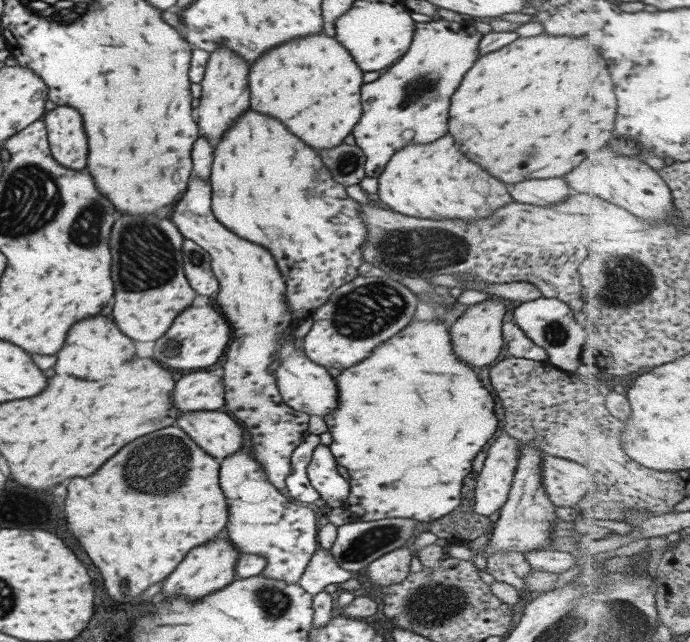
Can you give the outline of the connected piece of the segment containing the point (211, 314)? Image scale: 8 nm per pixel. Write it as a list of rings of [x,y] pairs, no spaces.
[[[209,304],[204,306],[191,305],[173,320],[171,328],[161,338],[157,338],[151,358],[155,362],[169,366],[169,368],[175,368],[173,371],[199,370],[199,368],[208,370],[218,366],[215,362],[227,347],[230,334],[229,322],[225,320],[225,316],[219,310],[215,310]]]

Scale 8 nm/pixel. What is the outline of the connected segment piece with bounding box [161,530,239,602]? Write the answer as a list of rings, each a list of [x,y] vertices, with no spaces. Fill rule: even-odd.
[[[223,530],[217,538],[205,542],[201,546],[195,546],[195,548],[189,550],[189,554],[185,554],[185,558],[182,558],[181,562],[163,580],[161,598],[183,596],[185,600],[193,602],[193,600],[199,600],[199,598],[203,598],[207,594],[214,594],[222,590],[235,578],[235,564],[238,556],[239,550],[233,548],[233,544],[227,538],[226,531]]]

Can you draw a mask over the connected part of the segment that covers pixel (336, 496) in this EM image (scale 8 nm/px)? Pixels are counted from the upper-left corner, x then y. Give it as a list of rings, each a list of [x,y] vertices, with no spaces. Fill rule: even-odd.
[[[317,444],[306,468],[310,485],[330,508],[341,507],[349,494],[349,483],[339,472],[327,445]]]

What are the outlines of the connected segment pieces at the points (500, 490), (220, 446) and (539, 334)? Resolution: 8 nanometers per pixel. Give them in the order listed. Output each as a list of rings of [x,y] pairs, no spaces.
[[[501,434],[485,452],[481,471],[474,482],[475,514],[489,516],[497,512],[507,500],[508,490],[519,457],[519,443]]]
[[[222,409],[179,414],[174,424],[218,462],[235,454],[243,444],[243,431]]]
[[[543,297],[522,302],[513,310],[511,322],[515,323],[535,346],[545,350],[548,356],[547,362],[551,365],[570,373],[582,372],[579,358],[589,332],[584,329],[583,323],[564,302],[557,298]]]

